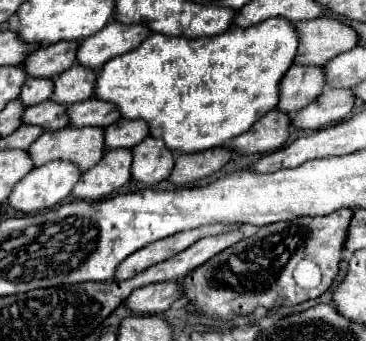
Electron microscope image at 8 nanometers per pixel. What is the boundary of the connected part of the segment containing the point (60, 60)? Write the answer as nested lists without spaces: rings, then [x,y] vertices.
[[[57,42],[49,46],[41,46],[21,64],[25,66],[27,76],[33,78],[55,78],[67,68],[75,64],[77,42]]]

